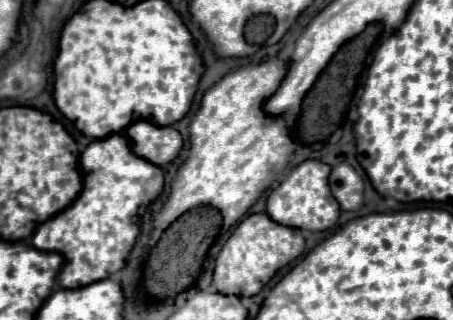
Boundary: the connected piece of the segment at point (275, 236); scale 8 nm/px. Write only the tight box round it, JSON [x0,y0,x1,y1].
[215,213,305,297]

